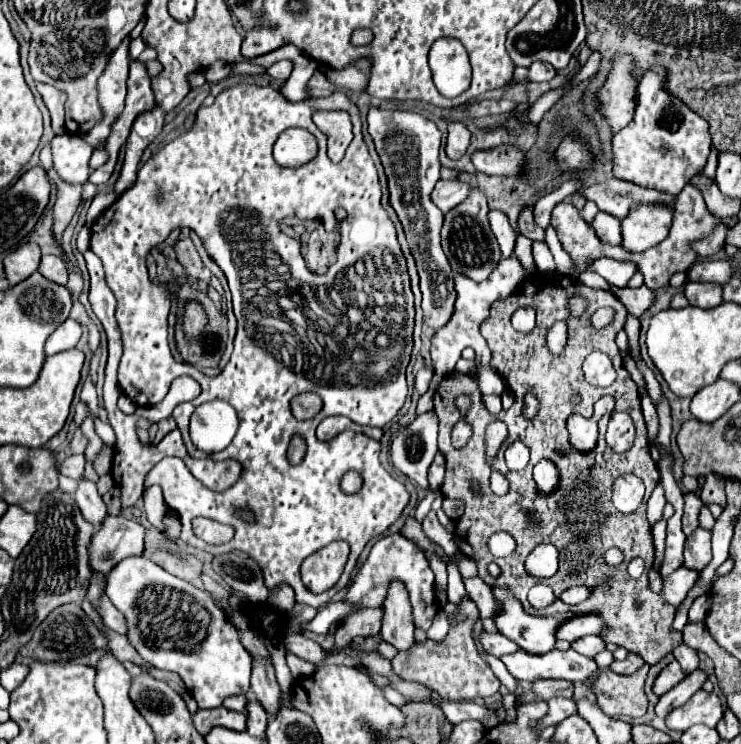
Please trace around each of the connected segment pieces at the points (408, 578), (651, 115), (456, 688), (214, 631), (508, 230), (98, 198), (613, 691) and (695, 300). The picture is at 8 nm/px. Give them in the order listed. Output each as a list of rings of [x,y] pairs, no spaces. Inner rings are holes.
[[[390,534],[386,538],[382,538],[378,542],[378,556],[380,558],[368,558],[362,568],[358,570],[358,574],[354,576],[348,592],[346,592],[346,600],[360,604],[362,608],[368,606],[382,606],[384,602],[384,594],[386,594],[386,586],[392,578],[400,578],[408,592],[410,592],[410,602],[412,602],[412,614],[414,614],[414,624],[420,626],[422,630],[428,630],[434,614],[438,612],[438,602],[434,596],[432,602],[432,594],[434,594],[434,572],[430,570],[428,558],[424,554],[424,550],[420,546],[416,546],[414,540],[402,538],[402,534]]]
[[[652,68],[638,86],[638,106],[636,106],[634,120],[614,136],[614,154],[616,154],[614,158],[616,178],[630,180],[632,184],[678,196],[682,188],[690,184],[690,180],[698,176],[706,166],[706,160],[710,156],[708,122],[704,122],[704,118],[688,110],[688,106],[684,106],[678,98],[672,98],[664,90],[664,70]]]
[[[464,596],[458,604],[456,620],[450,620],[450,632],[442,642],[426,640],[414,642],[408,650],[402,650],[394,656],[392,666],[398,676],[404,680],[416,680],[426,688],[440,694],[442,700],[472,700],[472,698],[488,698],[500,690],[500,680],[492,674],[484,658],[478,654],[476,640],[472,636],[472,628],[478,620],[478,610],[468,596]]]
[[[144,556],[118,562],[106,576],[106,594],[124,614],[128,642],[152,666],[182,676],[198,708],[218,708],[228,696],[250,690],[252,658],[238,640],[236,628],[208,592],[170,576]]]
[[[490,210],[488,214],[490,218],[490,226],[492,226],[492,232],[494,236],[498,238],[500,242],[500,250],[502,250],[502,258],[508,258],[512,256],[514,252],[514,244],[516,244],[516,232],[508,220],[508,216],[502,212],[502,210]]]
[[[114,192],[98,194],[92,200],[86,215],[86,226],[91,227],[100,215],[109,208],[118,196]]]
[[[644,664],[634,674],[622,676],[612,670],[604,670],[594,680],[592,692],[598,696],[598,706],[604,714],[628,714],[628,716],[644,716],[648,708],[646,694],[642,690],[650,664]]]
[[[688,282],[684,286],[684,294],[686,294],[686,298],[692,306],[698,306],[698,308],[704,308],[704,310],[722,304],[722,286],[720,284]]]

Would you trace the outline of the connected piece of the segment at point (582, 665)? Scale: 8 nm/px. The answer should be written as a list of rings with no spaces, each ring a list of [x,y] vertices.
[[[518,650],[516,654],[508,654],[502,658],[508,672],[516,680],[538,680],[538,678],[556,678],[570,682],[586,682],[598,672],[598,666],[592,658],[584,658],[576,650],[550,650],[546,654],[528,654]]]

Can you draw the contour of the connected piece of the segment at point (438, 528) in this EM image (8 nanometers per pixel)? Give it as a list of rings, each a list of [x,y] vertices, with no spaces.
[[[434,510],[424,518],[422,530],[424,530],[424,534],[426,534],[432,542],[438,542],[438,544],[444,548],[444,554],[446,554],[446,556],[452,556],[452,554],[458,552],[458,548],[456,548],[456,544],[454,544],[454,536],[440,524],[440,520],[436,518],[436,512],[434,512]]]

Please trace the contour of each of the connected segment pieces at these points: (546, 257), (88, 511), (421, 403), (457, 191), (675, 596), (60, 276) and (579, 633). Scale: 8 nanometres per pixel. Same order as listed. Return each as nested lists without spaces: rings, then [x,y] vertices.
[[[534,242],[532,252],[534,252],[534,262],[536,262],[538,270],[542,274],[548,274],[550,272],[550,250],[548,250],[546,242]]]
[[[86,478],[78,480],[78,488],[76,488],[74,498],[76,498],[76,504],[80,506],[84,518],[98,528],[100,522],[104,520],[106,506],[102,502],[102,496],[96,490],[96,484],[90,482],[90,480],[86,480]]]
[[[429,389],[425,394],[423,394],[417,403],[417,407],[416,407],[416,413],[417,415],[423,414],[427,411],[433,410],[434,405],[433,405],[433,396],[434,394],[432,394],[432,392],[435,391],[432,389]]]
[[[458,178],[456,180],[438,180],[436,188],[432,192],[432,200],[446,214],[454,206],[462,204],[470,196],[470,192],[472,192],[470,184],[460,182]]]
[[[680,566],[672,576],[666,578],[666,588],[664,588],[664,600],[668,600],[672,606],[678,606],[688,590],[694,586],[698,580],[698,570]]]
[[[42,256],[40,260],[40,266],[38,266],[38,272],[50,280],[50,282],[56,282],[60,286],[66,286],[68,282],[68,270],[66,270],[66,264],[62,258],[58,256]]]
[[[598,614],[578,616],[578,618],[572,618],[570,622],[566,622],[564,626],[560,626],[558,638],[574,642],[574,640],[586,636],[586,634],[600,634],[604,628],[606,628],[606,622]]]

